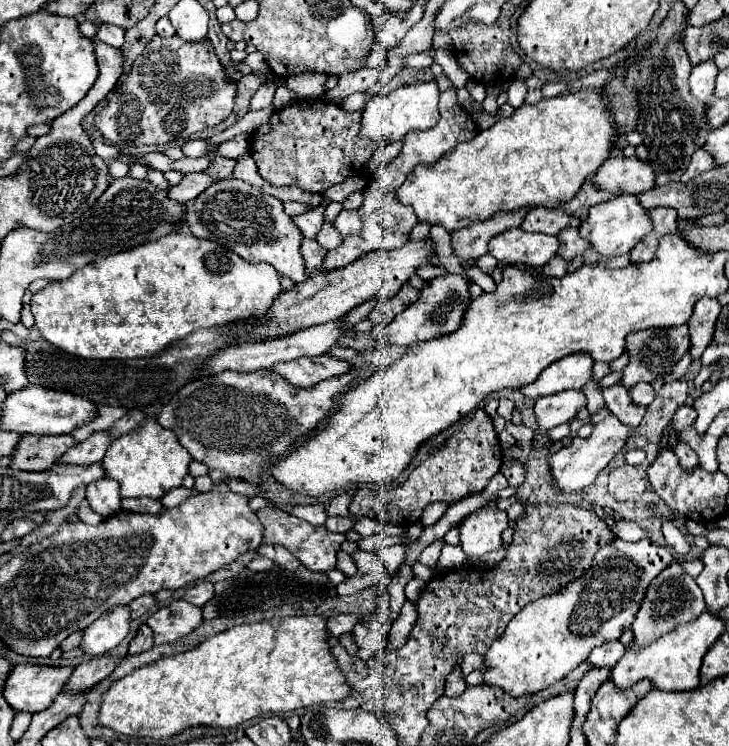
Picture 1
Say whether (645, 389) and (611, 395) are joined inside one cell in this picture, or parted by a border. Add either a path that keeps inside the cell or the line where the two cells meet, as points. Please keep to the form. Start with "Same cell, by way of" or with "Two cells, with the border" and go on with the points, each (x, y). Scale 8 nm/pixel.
Two cells, with the border (628, 388), (631, 399), (637, 405), (642, 405), (646, 408)

